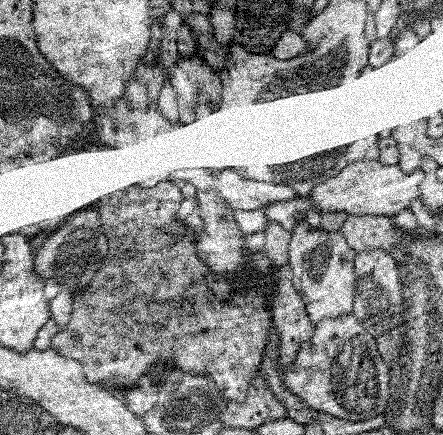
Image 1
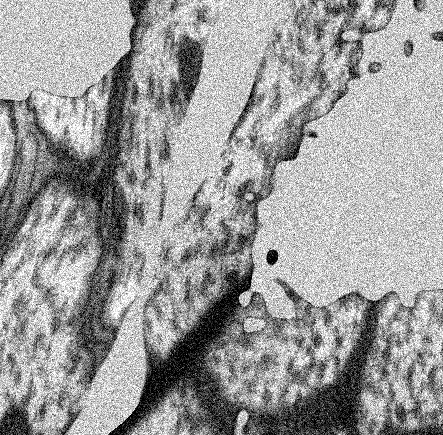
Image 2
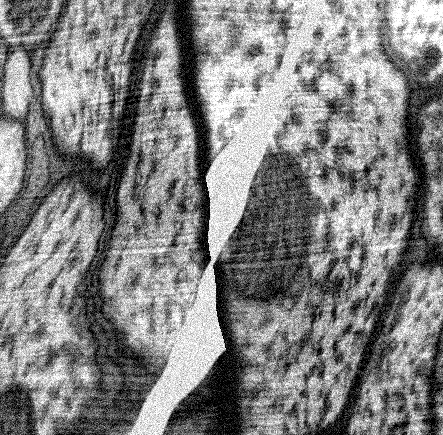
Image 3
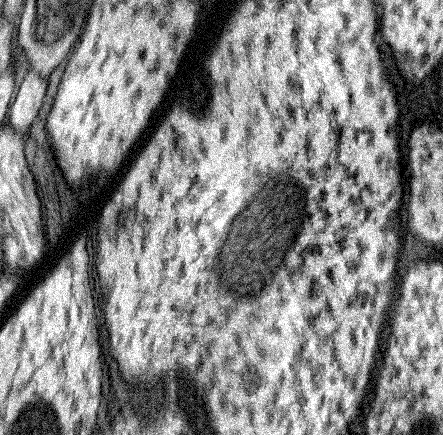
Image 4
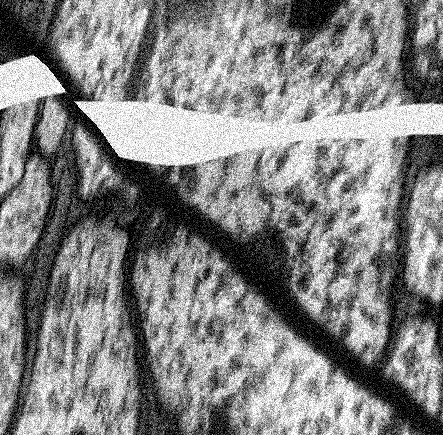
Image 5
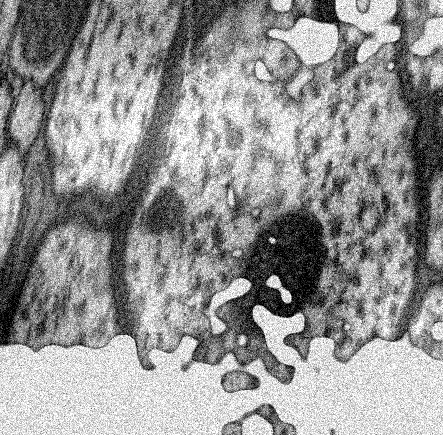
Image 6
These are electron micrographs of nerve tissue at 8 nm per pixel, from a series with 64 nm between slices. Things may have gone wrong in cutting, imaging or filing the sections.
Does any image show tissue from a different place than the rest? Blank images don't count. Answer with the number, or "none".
1

